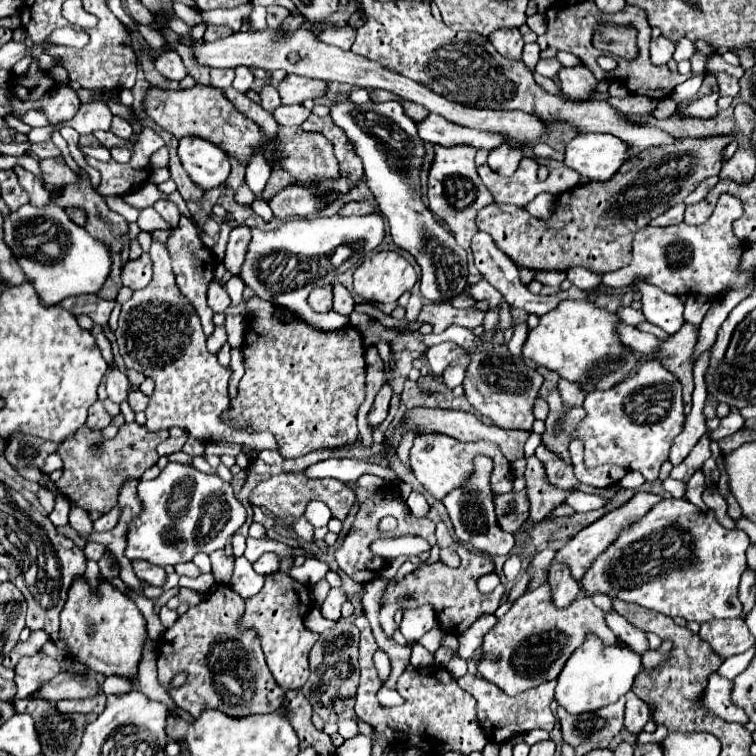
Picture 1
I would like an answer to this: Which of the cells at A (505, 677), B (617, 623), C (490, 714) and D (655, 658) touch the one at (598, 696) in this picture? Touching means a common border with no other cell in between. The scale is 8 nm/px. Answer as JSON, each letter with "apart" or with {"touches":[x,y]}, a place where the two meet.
{"A":{"touches":[582,644]},"B":{"touches":[630,648]},"C":{"touches":[555,688]},"D":{"touches":[641,662]}}

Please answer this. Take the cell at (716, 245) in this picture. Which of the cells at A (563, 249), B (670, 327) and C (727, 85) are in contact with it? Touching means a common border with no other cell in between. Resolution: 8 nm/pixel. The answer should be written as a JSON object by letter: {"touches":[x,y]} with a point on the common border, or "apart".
{"A":{"touches":[631,252]},"B":{"touches":[655,286]},"C":"apart"}

